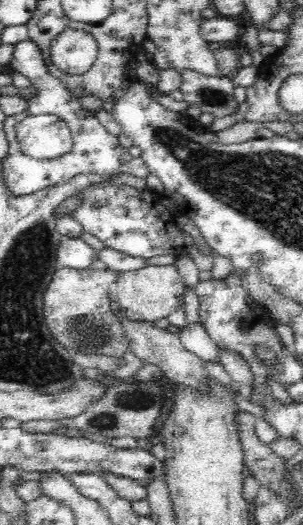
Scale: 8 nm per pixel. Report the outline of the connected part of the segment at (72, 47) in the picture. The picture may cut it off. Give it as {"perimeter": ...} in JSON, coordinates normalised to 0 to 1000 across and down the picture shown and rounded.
{"perimeter":[[[211,59],[172,78],[165,97],[175,124],[211,139],[244,143],[307,126],[323,90],[310,72],[281,59]]]}

